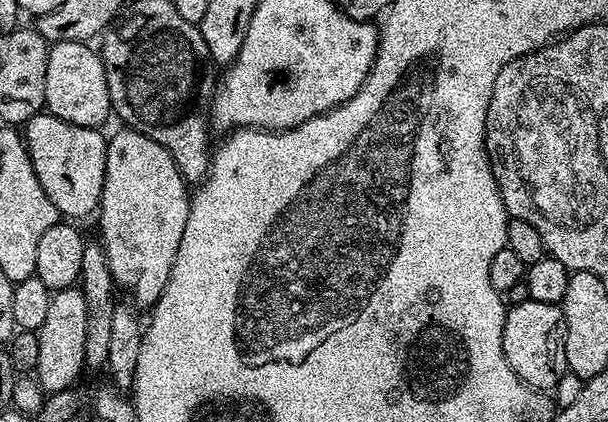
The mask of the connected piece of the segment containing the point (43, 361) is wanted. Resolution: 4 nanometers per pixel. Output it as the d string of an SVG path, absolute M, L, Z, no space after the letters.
M80 287L64 288L51 295L51 306L47 306L47 319L35 333L37 339L37 380L45 394L67 392L86 371L85 347L87 346L87 298L81 293Z

